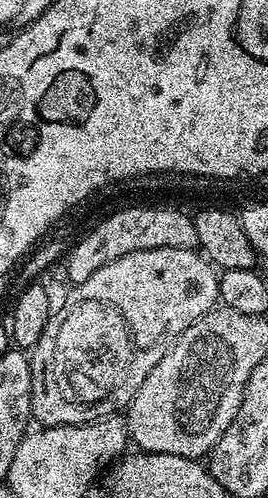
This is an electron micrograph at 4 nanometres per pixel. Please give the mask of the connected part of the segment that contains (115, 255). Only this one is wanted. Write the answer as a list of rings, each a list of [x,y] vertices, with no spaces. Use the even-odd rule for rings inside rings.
[[[133,205],[130,209],[121,209],[110,217],[105,217],[73,250],[65,261],[67,275],[73,285],[91,279],[99,267],[111,263],[128,253],[144,249],[191,249],[197,245],[197,236],[193,226],[193,218],[187,212],[180,213],[177,209],[140,209]]]

